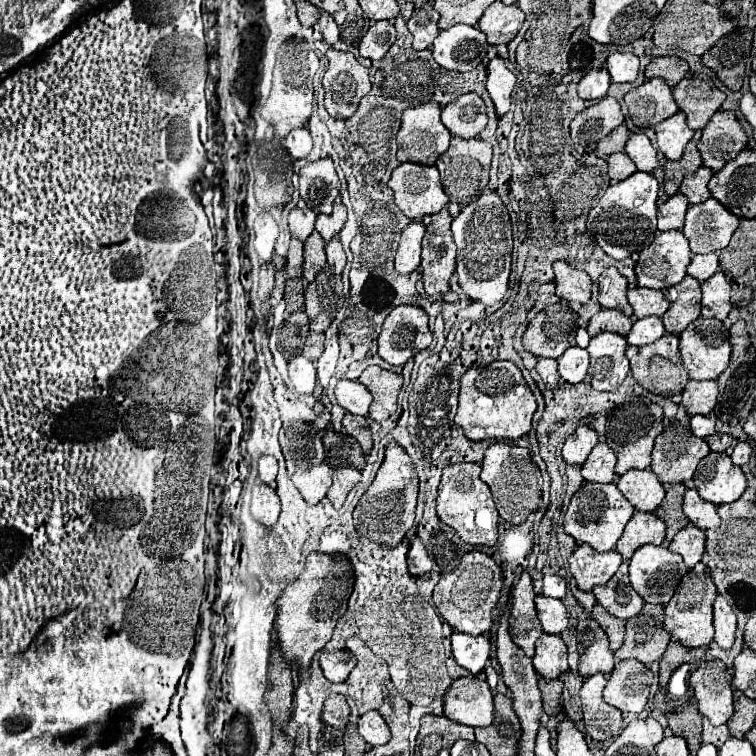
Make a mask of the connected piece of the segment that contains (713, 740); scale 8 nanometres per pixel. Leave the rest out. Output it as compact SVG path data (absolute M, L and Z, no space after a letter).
M710 724L710 744L714 744L716 748L720 748L728 738L730 738L728 726L712 726Z

